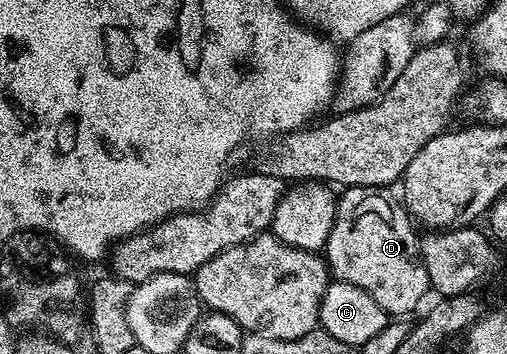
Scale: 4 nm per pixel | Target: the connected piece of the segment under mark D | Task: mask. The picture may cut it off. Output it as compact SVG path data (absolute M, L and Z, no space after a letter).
M374 186L347 187L339 195L336 203L336 219L330 228L326 243L326 261L335 281L354 284L370 292L370 296L378 300L378 304L389 316L408 316L404 314L410 313L427 294L430 294L430 285L420 252L417 227L407 209L397 199L396 202L388 192Z

